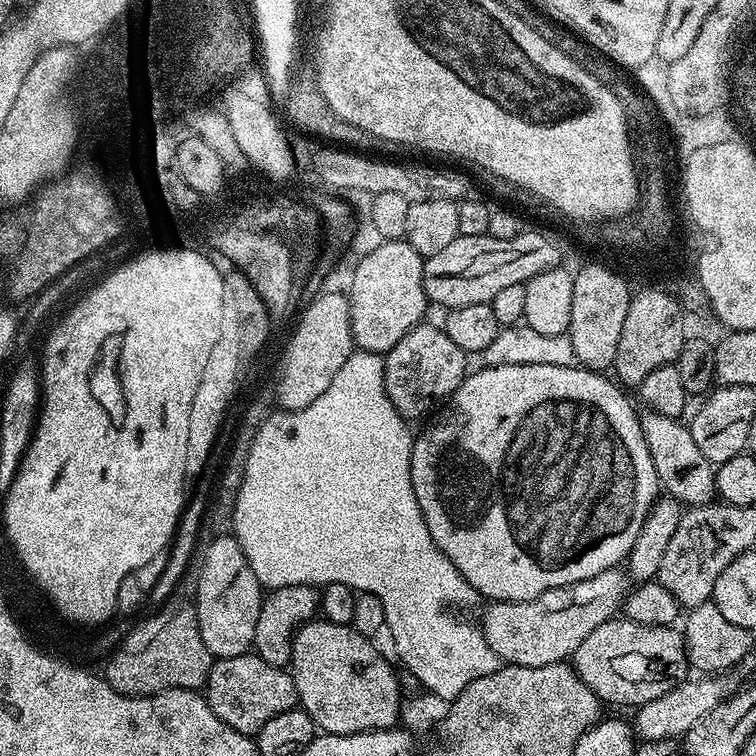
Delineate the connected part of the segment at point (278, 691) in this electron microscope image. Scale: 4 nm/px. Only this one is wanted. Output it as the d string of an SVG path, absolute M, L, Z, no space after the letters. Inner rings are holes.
M255 654L217 659L208 675L206 699L210 710L214 710L226 726L251 737L255 737L274 714L282 714L298 704L291 671L270 666Z

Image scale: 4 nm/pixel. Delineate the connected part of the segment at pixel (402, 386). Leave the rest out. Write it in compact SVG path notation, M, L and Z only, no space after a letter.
M421 322L407 332L384 356L384 389L386 394L394 402L394 406L400 412L400 415L409 422L415 422L419 416L424 416L436 403L447 401L458 390L458 386L464 377L469 375L468 368L469 353L463 352L451 338L445 334L443 327L439 323L428 324Z

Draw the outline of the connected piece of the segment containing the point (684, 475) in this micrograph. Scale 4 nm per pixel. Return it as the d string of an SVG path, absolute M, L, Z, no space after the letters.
M647 410L639 413L640 429L646 438L646 450L650 450L650 462L654 462L654 470L660 479L660 487L669 497L679 501L684 506L695 506L697 504L711 504L717 499L716 495L716 468L713 463L702 454L689 425L683 419L666 414L658 414Z

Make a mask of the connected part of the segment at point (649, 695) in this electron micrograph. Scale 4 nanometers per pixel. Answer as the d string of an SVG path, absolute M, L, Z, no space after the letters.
M613 618L598 626L598 630L578 646L570 663L582 682L586 682L605 705L645 704L666 694L666 690L678 686L690 676L684 637L675 627L642 626L623 618Z

